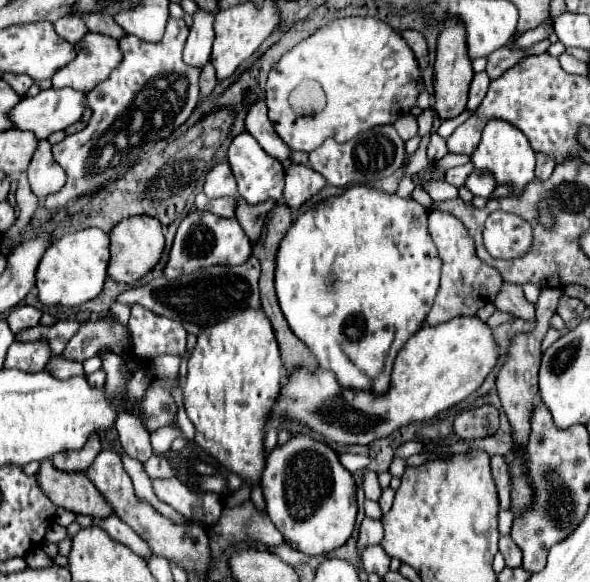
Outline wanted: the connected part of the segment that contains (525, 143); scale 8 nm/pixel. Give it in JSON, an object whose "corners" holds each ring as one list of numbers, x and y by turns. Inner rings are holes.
{"corners":[[491,120,487,122,483,130,483,138,477,146,477,152,473,152,471,162,479,170,487,170,493,174,497,186,511,186,511,196,517,198,525,190,525,184,533,180,533,170,535,170,535,152,529,146,529,140,521,130,517,130,511,124,505,124,503,120]]}

